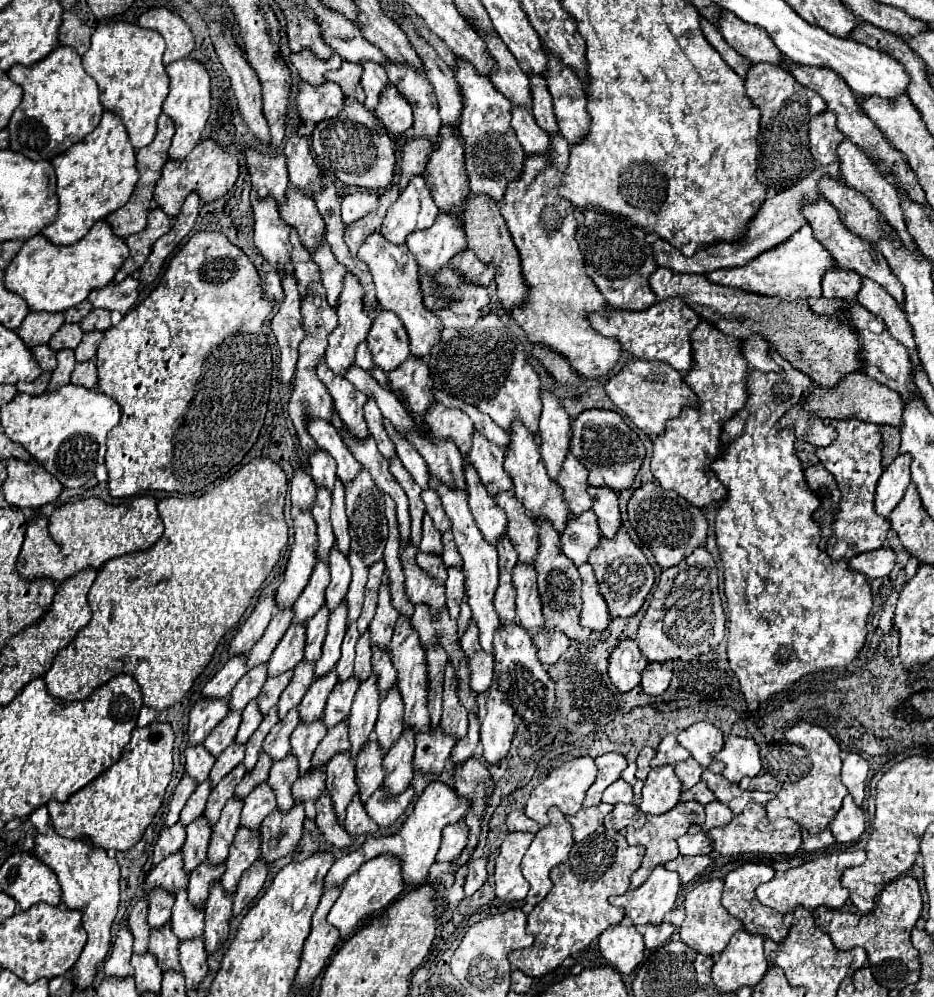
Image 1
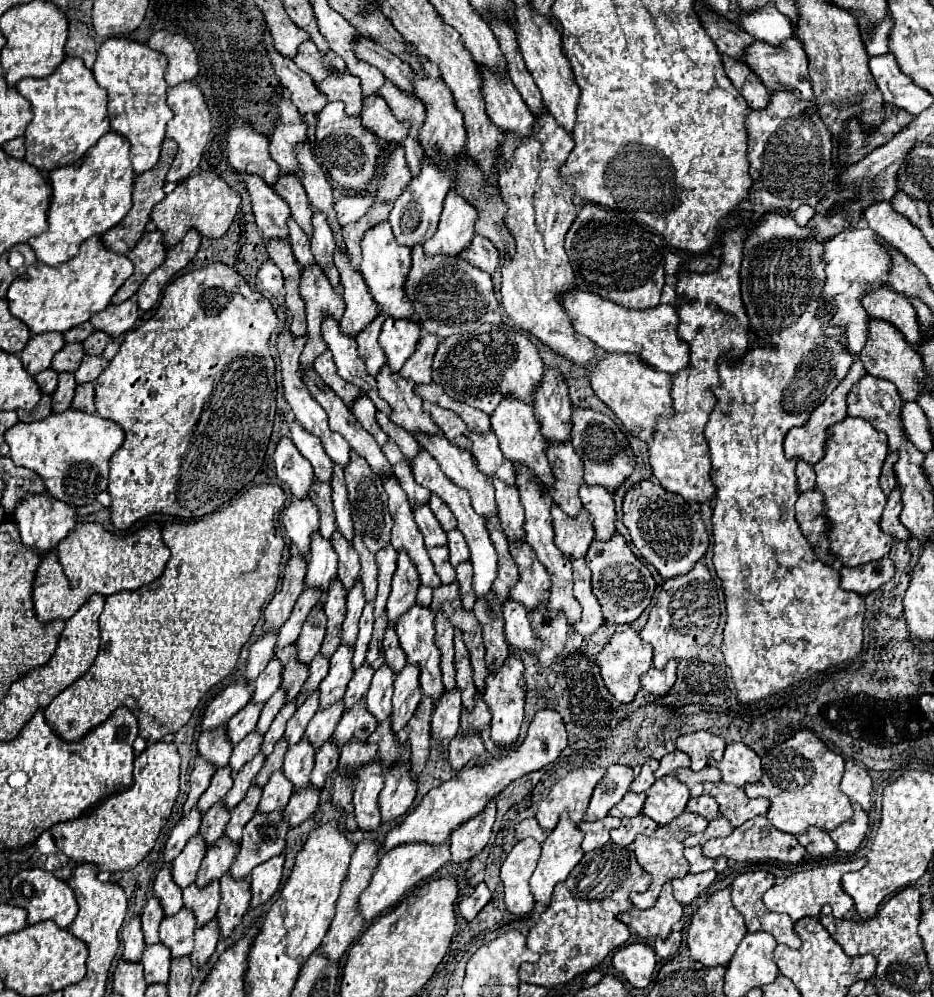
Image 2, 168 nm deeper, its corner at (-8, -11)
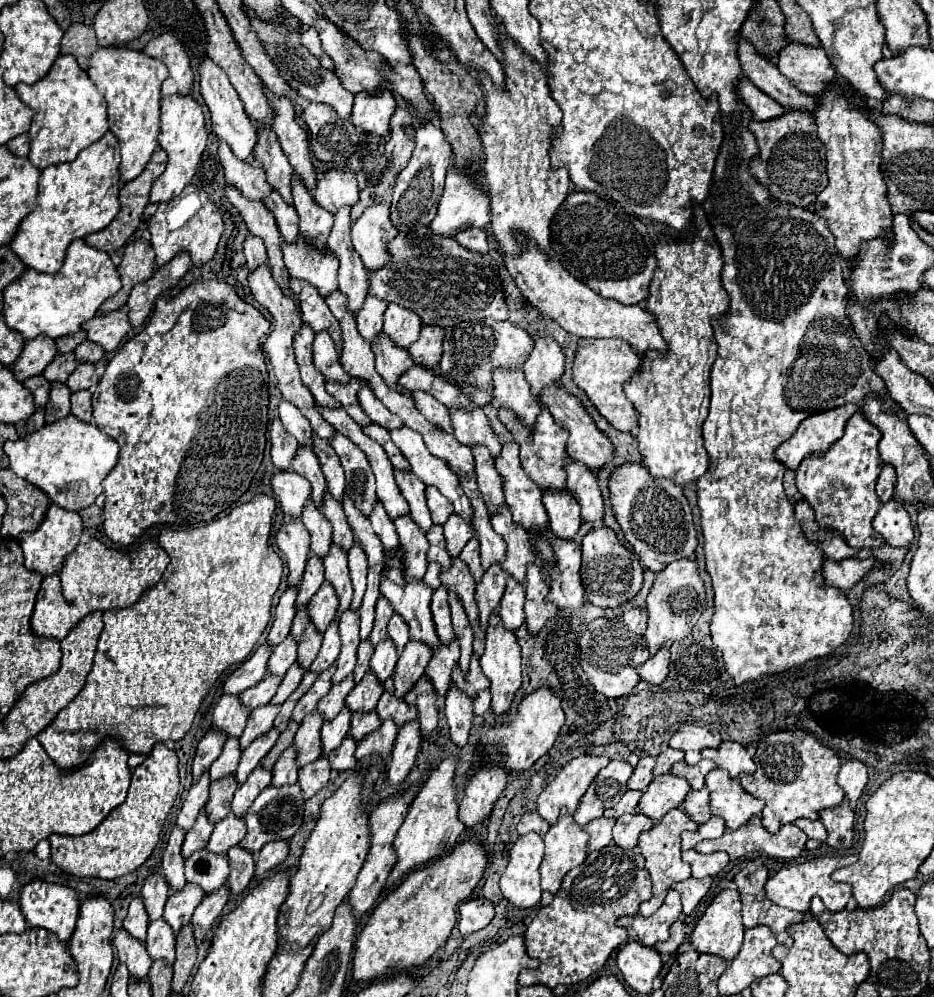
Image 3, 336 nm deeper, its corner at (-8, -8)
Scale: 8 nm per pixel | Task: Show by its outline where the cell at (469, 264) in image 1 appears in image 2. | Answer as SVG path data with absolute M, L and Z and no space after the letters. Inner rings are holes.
M475 236L469 250L465 250L465 254L461 254L461 258L465 262L469 262L471 266L477 266L479 270L485 270L489 274L495 272L495 268L499 266L499 252L493 246L493 242L489 242L483 236Z

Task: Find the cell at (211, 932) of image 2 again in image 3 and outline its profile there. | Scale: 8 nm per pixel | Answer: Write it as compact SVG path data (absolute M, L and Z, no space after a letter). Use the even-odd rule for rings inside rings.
M223 885L223 887L217 889L215 893L209 893L209 895L203 897L203 901L199 903L199 907L195 909L193 919L191 919L197 941L201 941L201 939L207 935L207 931L213 927L213 923L215 923L217 917L221 915L221 909L223 909L225 903L229 901L229 895L231 895L229 887Z

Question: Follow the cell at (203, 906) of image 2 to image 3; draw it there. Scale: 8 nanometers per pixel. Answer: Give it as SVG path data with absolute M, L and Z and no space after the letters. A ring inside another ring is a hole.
M199 849L185 859L187 883L195 883L205 893L217 891L229 877L229 857Z

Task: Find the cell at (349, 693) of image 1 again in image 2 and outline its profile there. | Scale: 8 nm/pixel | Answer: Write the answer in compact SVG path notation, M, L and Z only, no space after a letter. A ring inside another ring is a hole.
M365 662L365 666L361 666L361 670L355 672L355 676L351 678L351 682L347 686L347 692L343 696L345 710L351 710L367 694L369 686L371 686L371 678L373 678L373 668Z

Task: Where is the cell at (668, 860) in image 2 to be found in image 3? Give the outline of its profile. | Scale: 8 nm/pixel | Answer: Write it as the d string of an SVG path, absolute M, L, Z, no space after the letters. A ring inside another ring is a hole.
M673 809L673 811L669 811L669 815L665 815L653 829L649 829L649 831L645 831L645 835L641 835L637 847L639 847L641 855L645 857L645 865L647 865L647 871L651 873L651 881L653 881L653 897L651 897L647 903L641 903L641 909L639 909L639 913L641 913L643 917L653 915L653 913L661 907L661 903L663 903L663 899L665 899L669 887L671 887L675 881L685 881L685 879L691 877L691 867L689 867L687 863L683 863L683 859L681 859L681 847L679 847L681 837L679 837L679 835L681 835L685 829L697 829L697 827L699 827L699 825L693 823L693 821L685 815L685 811Z

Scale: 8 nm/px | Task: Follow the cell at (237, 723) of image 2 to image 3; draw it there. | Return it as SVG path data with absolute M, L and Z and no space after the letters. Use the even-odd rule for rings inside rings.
M265 675L265 679L261 679L257 685L249 687L243 695L241 695L241 701L249 707L249 709L255 709L259 705L265 705L273 699L277 687L281 685L283 677L277 677L277 675Z

